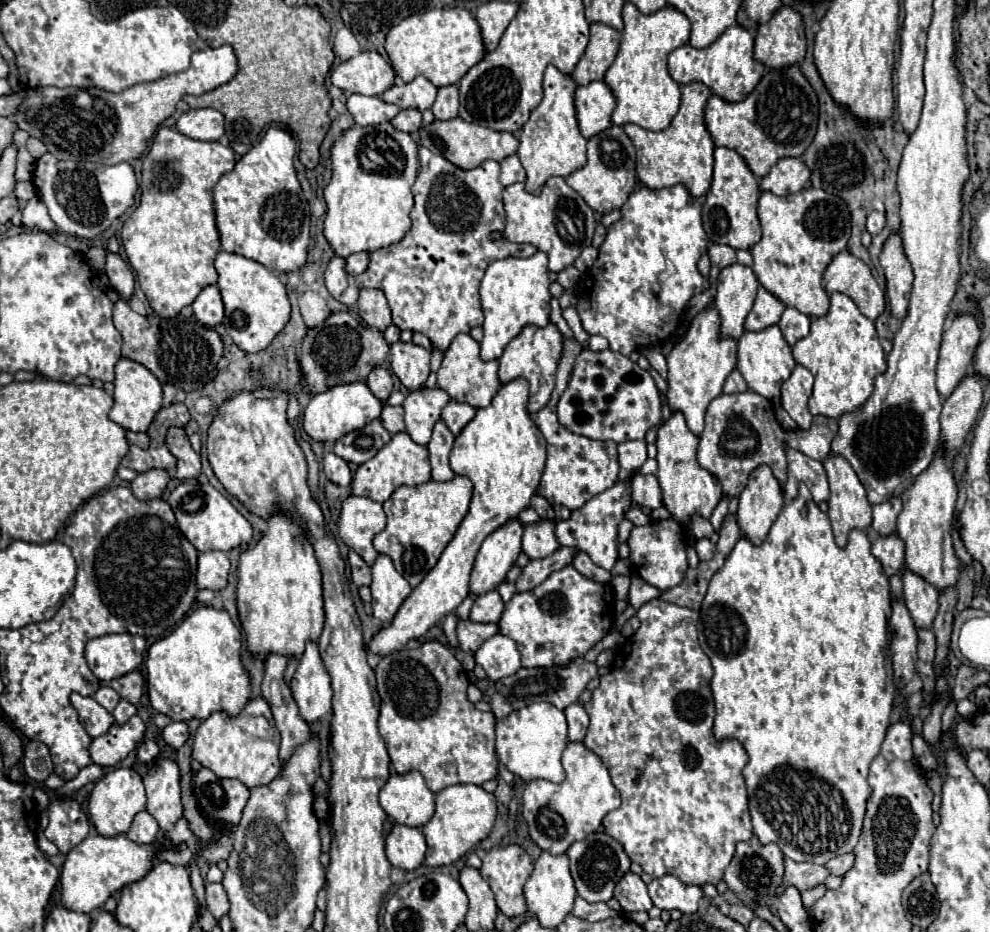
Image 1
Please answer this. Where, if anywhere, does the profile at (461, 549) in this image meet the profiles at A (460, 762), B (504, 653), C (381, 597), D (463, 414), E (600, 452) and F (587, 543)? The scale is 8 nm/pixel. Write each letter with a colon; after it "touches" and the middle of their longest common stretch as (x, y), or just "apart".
A: touches (392, 651)
B: apart
C: touches (399, 608)
D: touches (467, 424)
E: touches (545, 450)
F: apart

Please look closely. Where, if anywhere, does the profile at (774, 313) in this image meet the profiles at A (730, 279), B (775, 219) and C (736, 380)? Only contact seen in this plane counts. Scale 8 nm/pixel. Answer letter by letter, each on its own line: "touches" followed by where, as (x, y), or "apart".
A: touches (750, 309)
B: touches (773, 295)
C: apart

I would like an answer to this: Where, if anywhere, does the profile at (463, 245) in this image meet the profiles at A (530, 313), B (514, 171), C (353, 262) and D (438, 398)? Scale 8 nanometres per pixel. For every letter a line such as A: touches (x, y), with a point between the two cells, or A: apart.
A: touches (483, 276)
B: touches (499, 177)
C: touches (366, 267)
D: apart

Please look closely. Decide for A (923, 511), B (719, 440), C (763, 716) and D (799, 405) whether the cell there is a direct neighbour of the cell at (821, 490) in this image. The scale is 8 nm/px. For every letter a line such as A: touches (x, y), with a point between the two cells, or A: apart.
A: apart
B: touches (800, 452)
C: touches (808, 490)
D: apart

